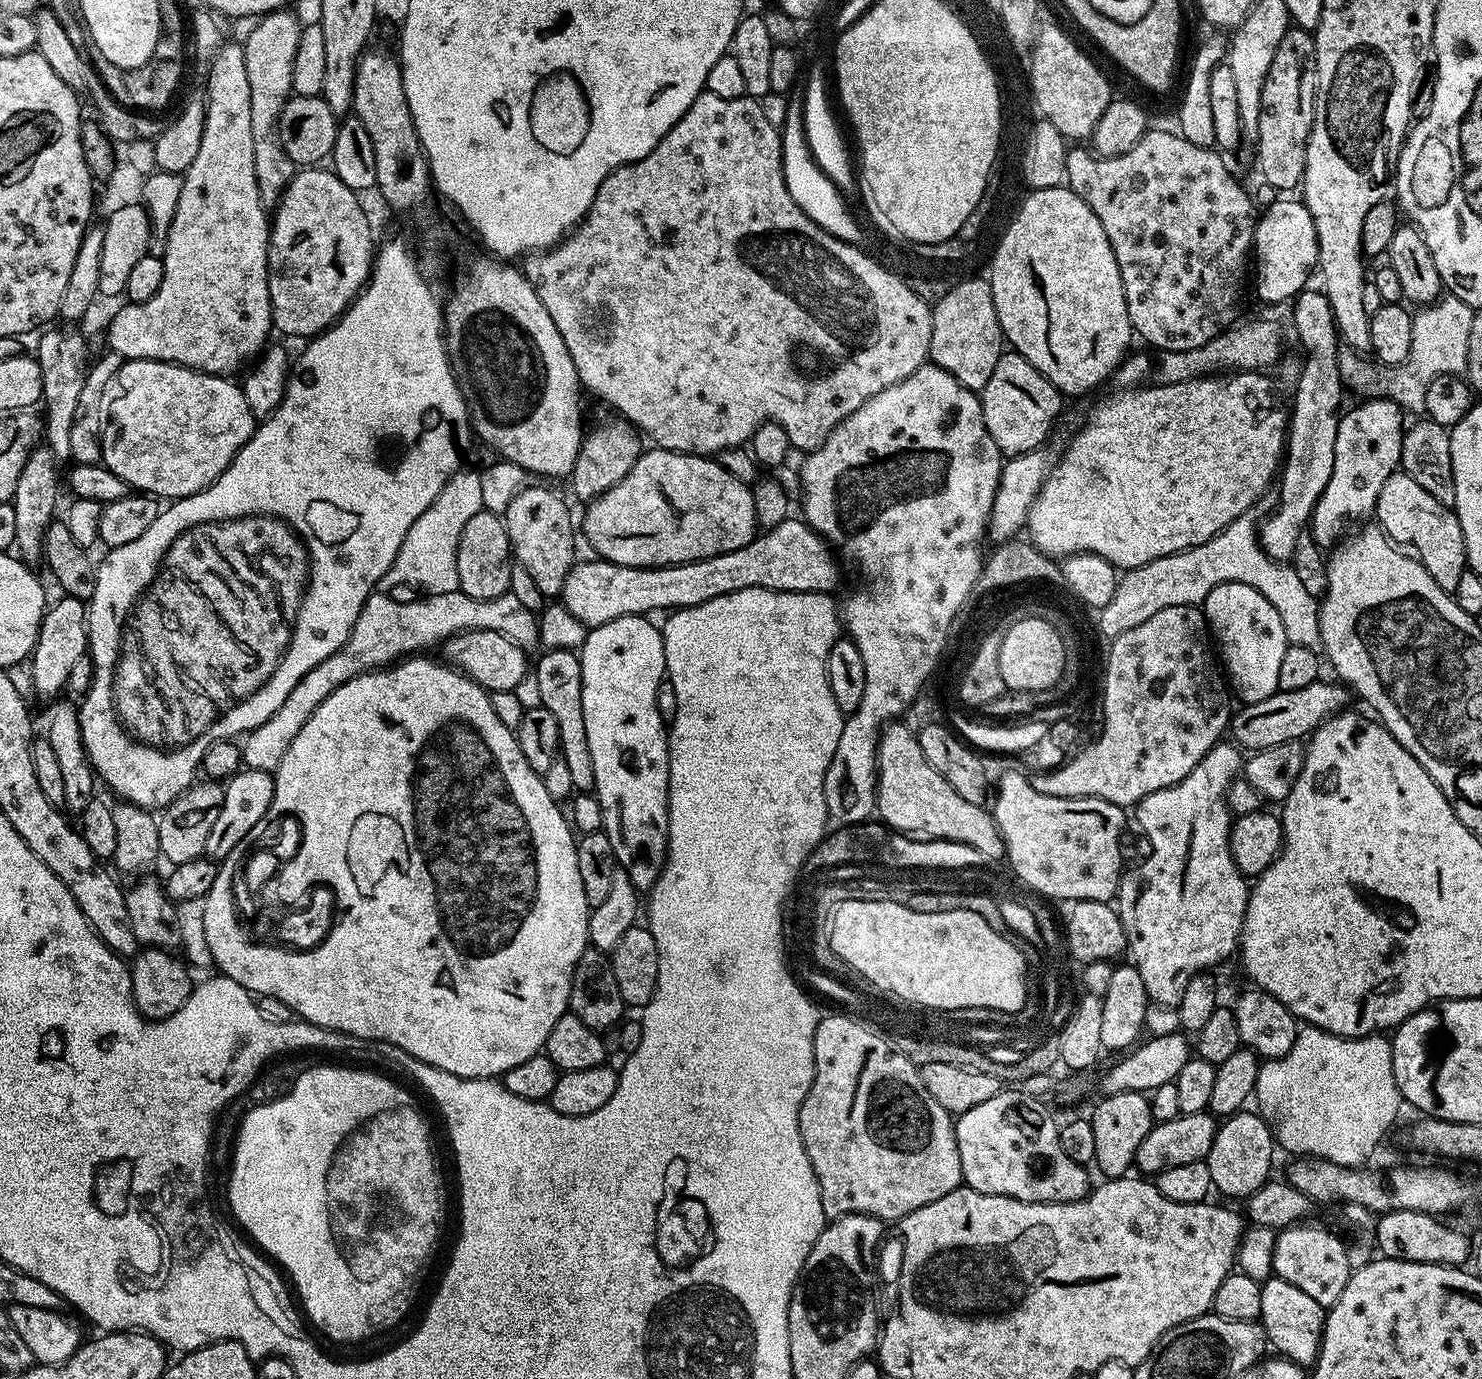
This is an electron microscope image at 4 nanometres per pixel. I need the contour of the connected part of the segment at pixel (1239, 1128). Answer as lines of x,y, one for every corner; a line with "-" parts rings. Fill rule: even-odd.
1241,1110
1227,1117
1217,1127
1216,1137
1208,1151
1206,1163
1212,1187
1224,1196
1247,1198
1270,1179
1268,1171
1272,1168
1272,1148
1274,1149
1272,1129
1263,1116
1248,1111

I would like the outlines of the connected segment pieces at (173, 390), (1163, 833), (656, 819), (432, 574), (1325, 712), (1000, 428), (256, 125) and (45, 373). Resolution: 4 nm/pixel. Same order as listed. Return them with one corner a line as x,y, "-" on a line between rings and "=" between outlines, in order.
124,360
120,369
106,382
101,398
100,412
103,416
102,427
98,435
102,464
128,484
129,489
153,497
168,496
169,501
181,500
183,496
193,496
203,488
209,488
216,479
232,465
232,459
246,446
246,442
255,434
258,420
252,417
253,405
246,402
246,394
239,383
231,384
231,379
212,376
209,372
195,372
193,368
183,368
180,364
167,364
161,360
=
1221,742
1215,744
1213,748
1202,758
1202,762
1198,762
1198,766
1194,766
1194,770
1190,770
1190,774
1186,778
1182,778
1182,782
1178,782
1169,788
1158,790
1149,796
1143,796
1140,803
1135,805
1136,820
1140,823
1140,828
1144,831
1144,836
1148,839
1148,844
1152,847
1152,853
1144,860
1144,865
1140,868
1140,877
1135,880
1134,877
1125,875
1120,881
1120,891
1118,893
1118,911
1120,921
1128,935
1127,951
1130,953
1131,963
1135,964
1138,974
1142,974
1142,982
1146,986
1146,994
1149,1001
1153,1005
1169,1004
1175,1006
1179,1004
1186,986
1190,982
1190,978
1194,978
1200,972
1208,972
1212,970
1215,964
1220,964
1228,955
1235,953
1238,948
1240,939
1240,931
1244,925
1244,915
1248,909
1248,898
1250,895
1249,881
1238,870
1238,866
1232,857
1232,851
1228,848
1228,834
1232,830
1232,821
1234,819
1226,800
1226,789
1233,780
1237,779
1242,772
1242,752
1235,743
=
623,616
614,618
614,622
606,622
602,626
591,629
584,640
583,648
578,655
582,666
582,714
586,718
586,742
590,742
590,758
594,762
594,795
600,804
604,826
602,831
610,838
610,846
614,846
616,863
630,878
637,890
651,889
652,883
659,878
664,868
664,857
668,850
668,733
666,722
658,714
656,691
661,680
665,679
664,637
661,629
651,624
648,616
=
467,466
461,467
446,482
446,486
442,486
438,498
434,498
434,502
422,510
414,526
410,526
390,570
386,570
380,579
379,587
387,590
409,584
429,596
460,591
458,542
462,538
462,530
466,530
466,522
482,511
485,511
485,506
480,472
471,472
=
1321,678
1310,686
1302,686
1302,690
1279,691
1262,702
1243,705
1230,721
1230,732
1236,735
1235,743
1241,749
1255,750
1278,746
1278,742
1303,741
1311,737
1318,725
1326,723
1331,716
1349,707
1349,689
1343,683
1327,684
1326,680
=
1015,350
1005,351
990,374
984,391
979,393
982,414
990,438
999,446
1005,457
1020,456
1024,452
1035,452
1052,432
1060,416
1062,394
1030,361
=
281,10
261,16
255,21
252,33
242,40
246,78
250,78
250,130
254,134
254,178
258,182
258,194
265,209
275,209
289,182
295,178
298,165
280,141
280,115
284,105
293,95
292,75
294,54
298,54
298,42
302,23
295,11
=
45,331
36,344
34,358
40,363
44,394
43,407
48,407
48,421
42,424
42,436
46,447
52,451
58,462
72,460
70,450
70,432
73,426
75,411
79,406
79,395
82,394
86,375
84,364
84,340
76,332
48,332

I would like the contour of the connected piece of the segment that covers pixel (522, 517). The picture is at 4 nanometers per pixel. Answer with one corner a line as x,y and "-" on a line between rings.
521,487
502,513
504,529
512,544
515,563
530,574
545,598
559,597
573,564
577,563
576,540
572,537
572,516
560,496
548,488

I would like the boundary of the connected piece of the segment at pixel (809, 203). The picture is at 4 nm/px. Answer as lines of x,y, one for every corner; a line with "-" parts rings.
793,91
784,112
784,124
781,127
783,142
783,174
787,190
799,208
818,226
822,226
840,241
856,247
865,247
866,232
860,228
855,218
848,212
845,197
836,184
820,169
808,148
804,124
804,97
801,91

